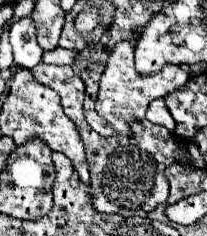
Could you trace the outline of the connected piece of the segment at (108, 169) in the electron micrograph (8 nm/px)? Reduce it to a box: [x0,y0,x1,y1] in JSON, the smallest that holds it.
[32,42,188,216]

